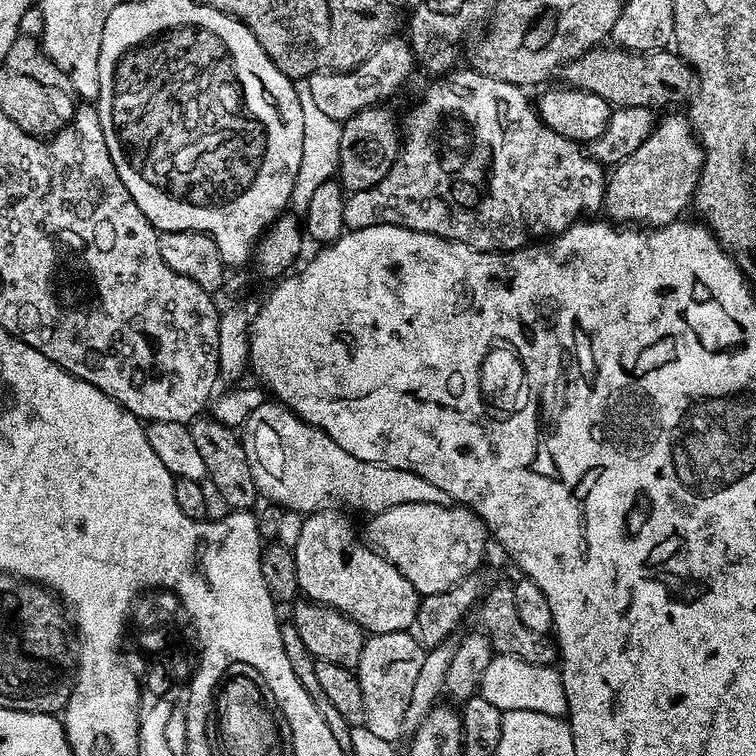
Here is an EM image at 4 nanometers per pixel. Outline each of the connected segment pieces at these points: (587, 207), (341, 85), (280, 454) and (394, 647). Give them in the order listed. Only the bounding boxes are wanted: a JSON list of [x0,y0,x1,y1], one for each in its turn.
[[345,70,605,252],[307,38,414,122],[242,402,449,514],[355,631,426,744]]

